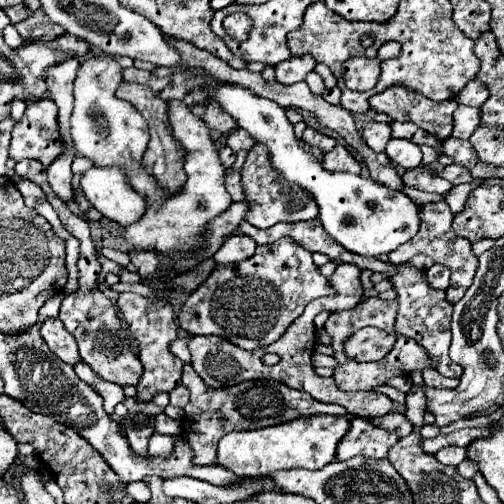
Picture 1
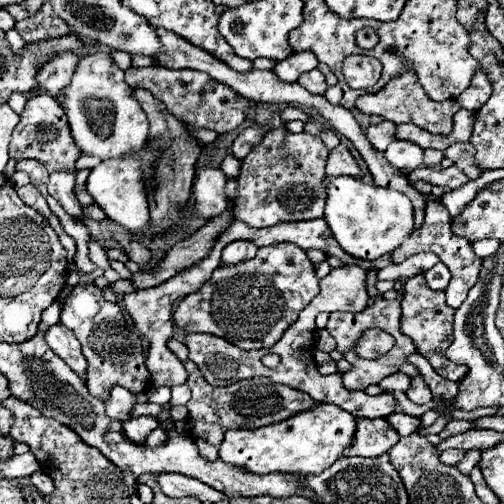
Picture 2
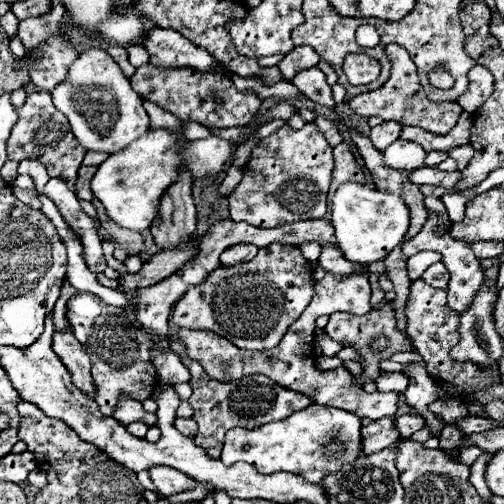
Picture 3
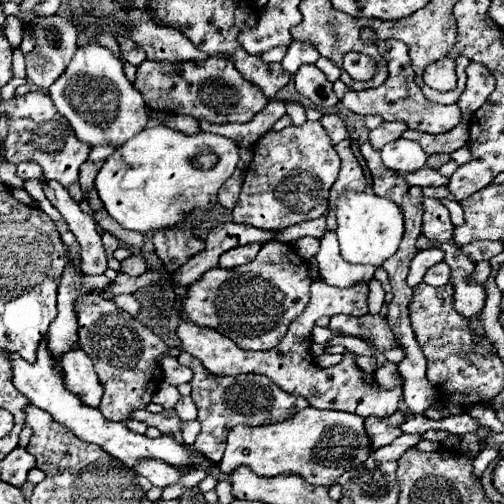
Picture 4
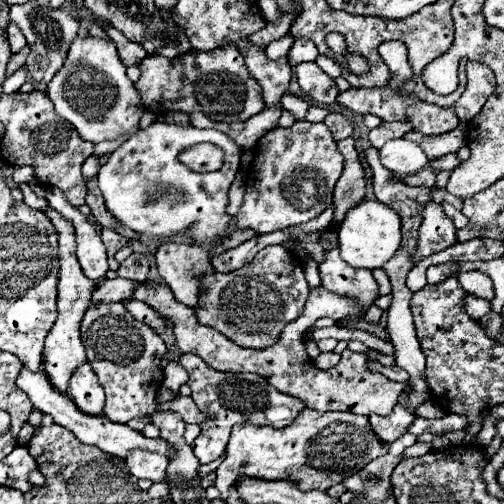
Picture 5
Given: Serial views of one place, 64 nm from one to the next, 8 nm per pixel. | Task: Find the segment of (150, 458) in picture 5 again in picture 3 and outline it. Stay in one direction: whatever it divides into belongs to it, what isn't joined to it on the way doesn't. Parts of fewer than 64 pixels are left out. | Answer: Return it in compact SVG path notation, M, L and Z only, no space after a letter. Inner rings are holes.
M150 468L148 470L154 486L166 496L174 496L174 494L180 494L180 492L186 492L186 490L194 490L198 482L194 482L192 478L184 476L182 472L174 470L174 468Z

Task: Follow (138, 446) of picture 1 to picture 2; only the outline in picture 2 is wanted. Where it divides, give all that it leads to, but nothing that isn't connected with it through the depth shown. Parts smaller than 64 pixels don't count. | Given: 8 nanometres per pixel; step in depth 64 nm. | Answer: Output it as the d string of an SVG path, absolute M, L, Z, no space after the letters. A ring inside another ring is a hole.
M140 416L140 418L132 418L132 420L126 420L124 422L124 432L126 436L134 442L134 444L140 444L144 446L146 444L146 436L158 428L158 420L154 416Z

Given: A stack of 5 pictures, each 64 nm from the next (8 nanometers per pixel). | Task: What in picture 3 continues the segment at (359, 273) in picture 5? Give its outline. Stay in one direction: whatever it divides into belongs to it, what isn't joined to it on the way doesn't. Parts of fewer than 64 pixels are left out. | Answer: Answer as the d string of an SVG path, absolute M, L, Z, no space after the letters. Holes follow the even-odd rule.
M324 246L322 254L318 258L318 264L324 270L328 270L332 274L338 274L338 276L346 276L346 274L352 274L352 272L364 272L364 270L368 270L366 266L356 266L356 264L344 260L342 252L336 246Z

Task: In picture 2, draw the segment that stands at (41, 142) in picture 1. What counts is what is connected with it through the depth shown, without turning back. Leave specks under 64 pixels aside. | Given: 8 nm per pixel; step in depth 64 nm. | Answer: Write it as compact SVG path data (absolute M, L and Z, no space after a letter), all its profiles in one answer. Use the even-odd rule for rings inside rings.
M48 94L32 96L26 102L24 112L20 114L20 122L16 124L16 128L12 132L10 158L14 158L14 160L34 158L34 160L42 162L48 172L54 172L54 170L62 170L62 168L74 170L74 162L76 162L78 156L80 156L80 150L76 148L76 144L70 136L68 120L66 120L60 104Z

